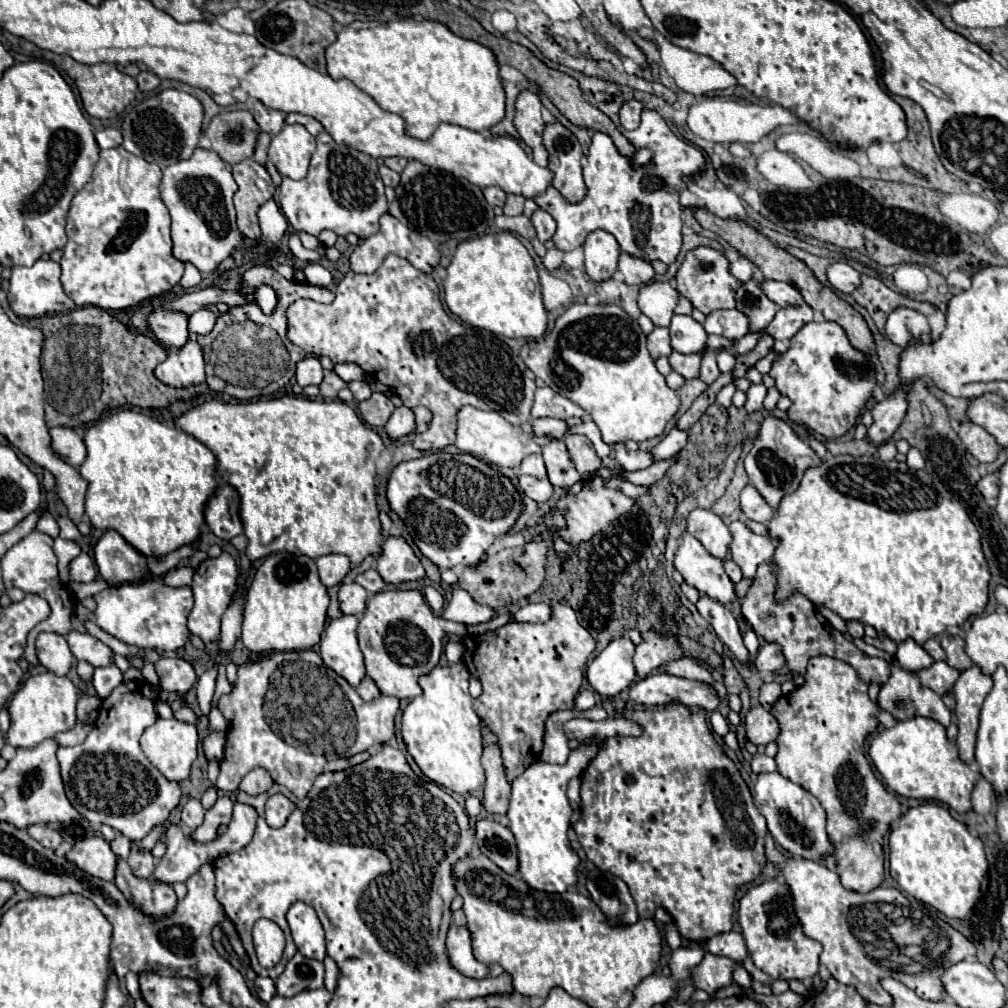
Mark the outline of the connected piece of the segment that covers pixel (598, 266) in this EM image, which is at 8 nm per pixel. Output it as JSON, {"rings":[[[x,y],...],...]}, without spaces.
{"rings":[[[595,230],[587,236],[585,244],[585,270],[591,280],[603,282],[609,280],[617,270],[619,260],[619,244],[615,236],[605,230]]]}

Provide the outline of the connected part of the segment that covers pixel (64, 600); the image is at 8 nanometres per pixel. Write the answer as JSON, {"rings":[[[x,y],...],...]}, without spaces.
{"rings":[[[33,530],[29,536],[19,540],[3,556],[3,560],[1,560],[1,576],[3,576],[5,586],[15,586],[15,588],[21,588],[23,592],[33,592],[33,594],[45,598],[49,602],[49,606],[51,606],[51,614],[43,622],[39,622],[27,636],[27,648],[25,648],[23,658],[29,664],[37,664],[37,656],[35,656],[35,638],[37,638],[37,634],[41,634],[41,632],[57,632],[57,634],[65,636],[73,628],[71,616],[73,616],[73,608],[75,608],[75,598],[67,590],[67,586],[59,580],[57,556],[53,552],[53,538],[43,534],[43,532],[39,532],[39,530]]]}

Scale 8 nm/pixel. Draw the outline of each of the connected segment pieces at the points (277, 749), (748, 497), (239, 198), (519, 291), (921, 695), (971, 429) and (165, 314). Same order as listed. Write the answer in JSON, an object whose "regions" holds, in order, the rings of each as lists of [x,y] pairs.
{"regions":[[[[303,650],[303,652],[273,652],[273,654],[267,654],[267,656],[261,656],[261,658],[255,658],[255,660],[249,660],[249,662],[245,662],[245,664],[241,664],[241,666],[237,668],[237,680],[235,680],[231,692],[229,692],[229,694],[223,694],[223,696],[219,698],[217,708],[219,708],[221,714],[227,718],[229,730],[227,730],[225,754],[223,754],[223,760],[221,760],[221,774],[219,774],[219,780],[217,780],[215,786],[217,786],[219,790],[225,790],[225,792],[235,792],[237,786],[239,786],[239,780],[241,780],[249,770],[253,770],[255,766],[261,766],[261,768],[269,770],[271,778],[273,778],[277,784],[287,786],[299,800],[303,800],[303,798],[307,796],[307,792],[311,790],[311,784],[313,784],[315,776],[319,776],[319,774],[323,772],[323,764],[325,764],[327,760],[341,758],[341,756],[343,756],[343,758],[349,758],[349,756],[353,756],[353,754],[357,754],[357,752],[371,750],[373,746],[385,744],[385,742],[389,742],[389,740],[393,738],[393,734],[395,734],[393,720],[395,720],[395,714],[397,714],[397,710],[399,710],[399,698],[395,698],[395,696],[381,696],[381,698],[377,698],[377,700],[373,700],[373,702],[365,702],[365,700],[361,700],[359,694],[351,688],[351,700],[349,700],[349,698],[345,696],[343,688],[337,684],[337,674],[323,664],[323,660],[319,658],[319,654],[317,654],[315,650]]],[[[747,484],[741,492],[741,510],[749,520],[763,522],[763,524],[767,524],[775,514],[773,508],[759,496],[755,486],[751,486],[751,484]]],[[[247,158],[233,166],[233,178],[239,186],[235,194],[235,210],[237,210],[237,226],[249,240],[261,238],[257,210],[275,194],[275,184],[269,172],[257,164],[255,160]]],[[[497,232],[485,234],[479,238],[463,240],[457,244],[457,250],[447,266],[447,278],[443,280],[445,304],[447,308],[461,318],[461,322],[493,334],[503,334],[509,338],[541,338],[547,330],[547,310],[541,300],[539,278],[535,270],[535,262],[529,256],[527,248],[511,234],[511,232]]],[[[895,660],[889,662],[891,664],[891,674],[889,674],[889,680],[881,686],[879,690],[879,696],[877,696],[877,706],[885,712],[889,712],[897,722],[905,722],[905,720],[911,720],[915,716],[925,716],[925,718],[933,718],[937,720],[939,724],[943,726],[949,726],[951,722],[951,712],[945,708],[943,700],[939,694],[935,694],[931,688],[923,686],[919,676],[901,668]]],[[[963,422],[959,426],[959,438],[963,440],[965,448],[979,460],[979,462],[993,462],[999,452],[999,444],[995,438],[981,426],[973,422]]],[[[159,308],[149,314],[147,318],[149,328],[153,330],[155,338],[169,348],[181,348],[187,342],[187,316],[181,312],[171,312],[165,308]]]]}

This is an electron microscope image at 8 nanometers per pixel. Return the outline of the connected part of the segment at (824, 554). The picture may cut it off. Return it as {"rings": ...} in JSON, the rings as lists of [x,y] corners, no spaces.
{"rings":[[[833,456],[833,458],[825,460],[821,466],[809,468],[805,472],[801,486],[793,494],[789,494],[781,500],[777,516],[767,524],[767,528],[769,528],[769,534],[779,540],[779,544],[775,548],[775,556],[773,556],[773,560],[779,564],[777,600],[783,600],[785,596],[789,596],[791,590],[799,590],[813,604],[827,606],[829,610],[839,614],[843,620],[865,622],[865,624],[873,626],[875,630],[885,632],[895,642],[913,638],[917,644],[923,644],[931,636],[939,636],[951,626],[963,626],[969,616],[981,614],[987,606],[987,586],[991,580],[991,572],[989,572],[989,566],[987,566],[987,560],[983,554],[983,546],[981,546],[981,536],[979,536],[975,524],[971,522],[971,518],[969,518],[967,510],[961,506],[961,502],[957,502],[953,498],[953,494],[937,478],[929,476],[925,470],[913,470],[905,462],[897,462],[897,460],[883,462],[877,456],[859,456],[859,458]]]}

